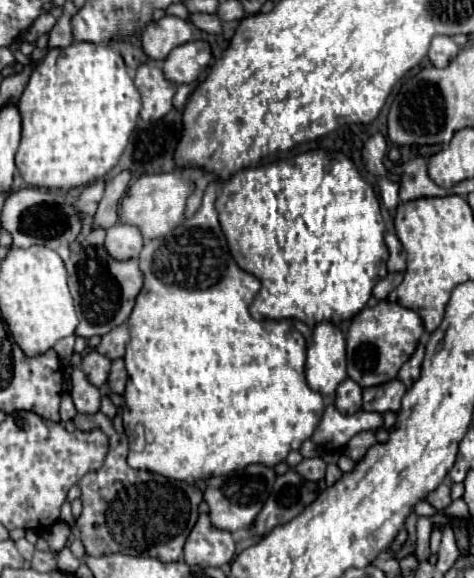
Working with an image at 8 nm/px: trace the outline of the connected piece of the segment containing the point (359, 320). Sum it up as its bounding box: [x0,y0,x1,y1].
[347,301,423,389]

